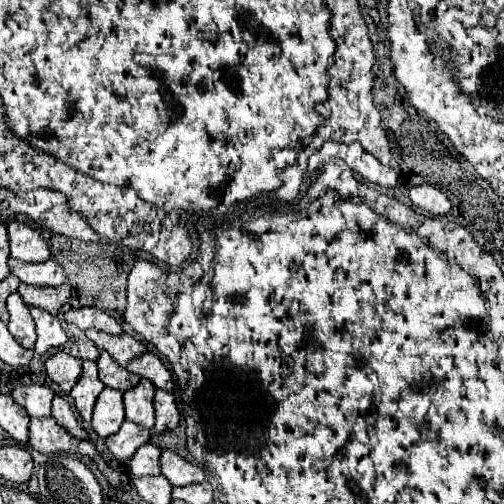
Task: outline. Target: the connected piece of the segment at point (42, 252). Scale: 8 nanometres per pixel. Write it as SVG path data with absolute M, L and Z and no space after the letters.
M9 222L7 230L11 258L17 258L21 262L45 262L51 258L47 242L33 228L21 222Z

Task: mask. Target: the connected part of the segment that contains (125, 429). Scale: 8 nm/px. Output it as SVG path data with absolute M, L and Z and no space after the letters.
M125 420L121 424L121 428L105 438L105 446L107 450L121 462L125 464L137 450L139 446L143 446L145 442L149 442L149 432L147 428L139 428L139 424L131 424L129 420Z

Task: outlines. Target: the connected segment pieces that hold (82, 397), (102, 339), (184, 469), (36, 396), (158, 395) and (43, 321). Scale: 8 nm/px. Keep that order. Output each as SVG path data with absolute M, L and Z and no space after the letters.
M83 360L83 372L81 372L77 384L73 386L73 390L69 392L69 396L73 398L73 404L75 404L77 412L81 414L81 418L83 418L85 422L91 422L93 406L95 406L97 396L99 396L99 392L101 392L103 388L105 388L105 384L99 382L95 362Z
M89 328L87 338L99 348L111 354L111 358L119 364L119 366L127 366L133 358L141 356L147 352L147 346L143 346L139 340L135 340L129 334L121 334L121 336L107 336L105 332L95 332L93 328Z
M163 450L161 458L161 474L171 482L171 486L189 486L205 480L205 472L187 460L183 460L179 454L171 450Z
M39 384L19 386L11 392L11 396L17 404L21 404L29 412L29 416L45 418L51 412L53 390L49 386L39 386Z
M155 390L155 434L169 432L179 424L179 410L175 404L175 396L169 392Z
M31 308L31 316L37 326L37 342L35 342L37 354L45 354L51 348L59 348L69 340L61 328L61 322L49 312L43 312L41 308Z

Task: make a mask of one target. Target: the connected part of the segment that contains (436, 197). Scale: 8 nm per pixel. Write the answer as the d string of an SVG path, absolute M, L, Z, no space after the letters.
M425 184L425 186L413 186L409 190L409 198L411 202L425 210L431 216L447 216L451 208L443 208L443 192Z

